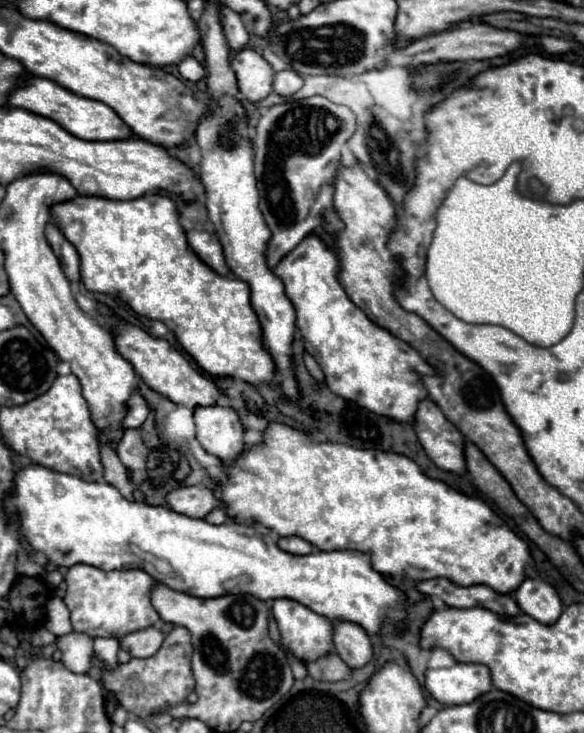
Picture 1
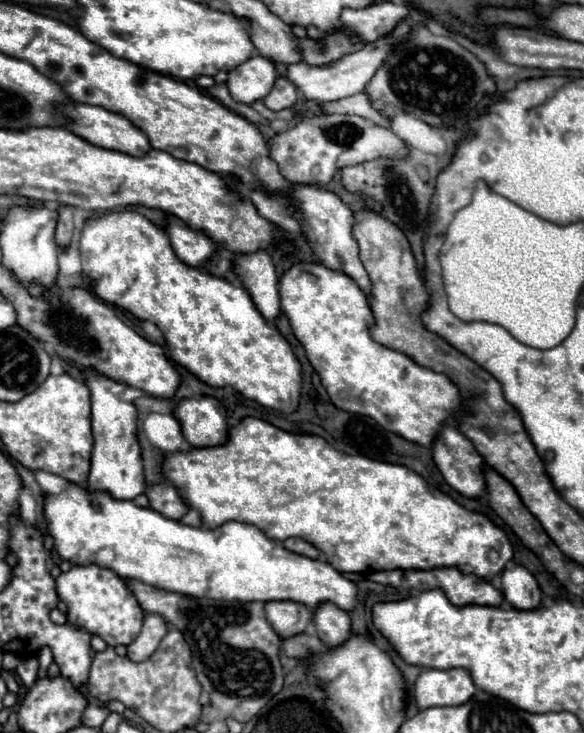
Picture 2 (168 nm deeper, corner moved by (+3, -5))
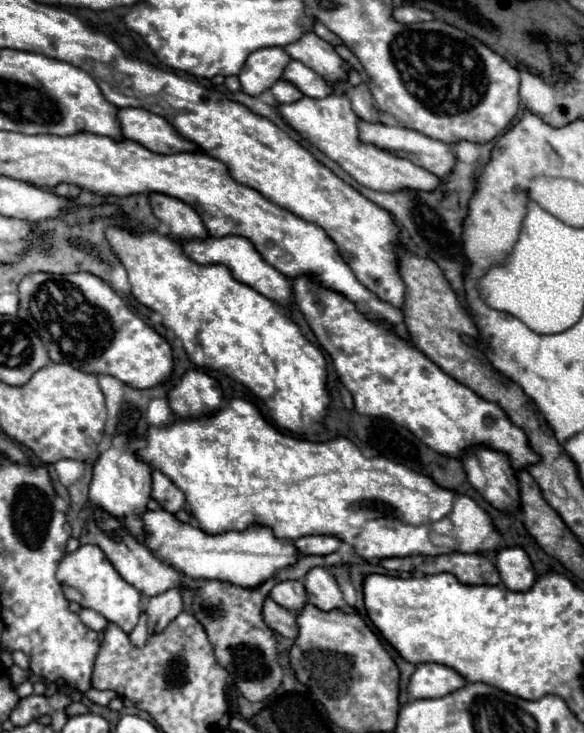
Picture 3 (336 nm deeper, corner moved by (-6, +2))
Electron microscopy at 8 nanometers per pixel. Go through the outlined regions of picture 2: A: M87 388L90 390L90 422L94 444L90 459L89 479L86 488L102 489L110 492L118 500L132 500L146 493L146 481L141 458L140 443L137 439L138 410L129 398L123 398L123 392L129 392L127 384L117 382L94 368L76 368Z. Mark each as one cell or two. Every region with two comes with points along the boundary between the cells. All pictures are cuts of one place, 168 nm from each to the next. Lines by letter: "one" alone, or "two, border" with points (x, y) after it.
A: one

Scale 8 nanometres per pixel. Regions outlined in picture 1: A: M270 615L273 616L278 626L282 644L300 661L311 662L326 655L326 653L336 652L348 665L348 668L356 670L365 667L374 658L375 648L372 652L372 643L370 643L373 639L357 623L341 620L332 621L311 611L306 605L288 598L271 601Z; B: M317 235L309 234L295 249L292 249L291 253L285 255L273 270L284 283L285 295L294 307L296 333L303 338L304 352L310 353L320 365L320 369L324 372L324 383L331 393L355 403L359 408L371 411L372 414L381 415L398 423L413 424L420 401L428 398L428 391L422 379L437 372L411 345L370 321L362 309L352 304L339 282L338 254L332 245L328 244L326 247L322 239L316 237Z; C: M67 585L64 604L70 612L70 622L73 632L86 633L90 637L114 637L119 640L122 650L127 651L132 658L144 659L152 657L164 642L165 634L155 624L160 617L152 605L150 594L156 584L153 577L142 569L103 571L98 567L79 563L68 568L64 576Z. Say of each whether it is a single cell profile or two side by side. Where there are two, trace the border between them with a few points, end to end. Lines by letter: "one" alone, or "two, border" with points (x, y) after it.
A: two, border (332, 621), (331, 641), (335, 651)
B: one
C: two, border (154, 625), (150, 624), (130, 632), (119, 640)

